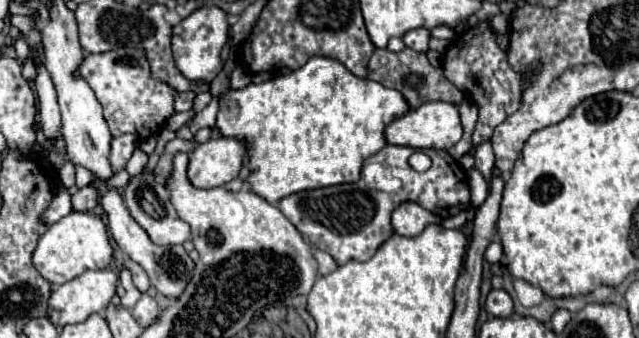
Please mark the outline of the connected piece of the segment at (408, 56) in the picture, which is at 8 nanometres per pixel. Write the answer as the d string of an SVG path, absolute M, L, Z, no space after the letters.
M376 48L370 58L370 64L368 64L368 78L374 82L380 82L386 88L398 90L412 110L416 110L418 106L422 106L424 102L430 102L430 100L452 102L454 106L460 106L464 100L464 94L444 78L440 68L434 68L428 62L424 52L414 52L410 48L404 48L402 52L396 52L396 54L386 48Z

